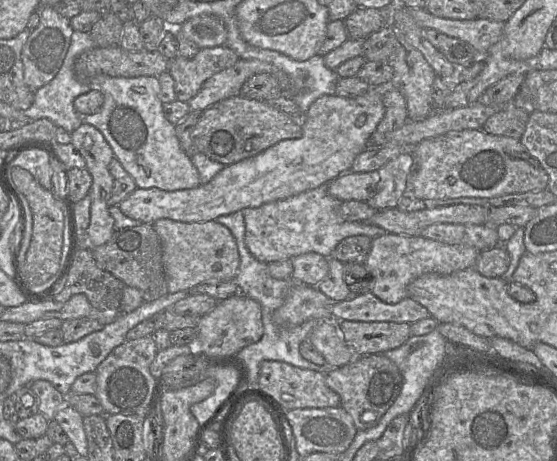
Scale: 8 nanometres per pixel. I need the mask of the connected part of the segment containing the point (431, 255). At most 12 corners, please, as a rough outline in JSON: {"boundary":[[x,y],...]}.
{"boundary":[[422,236],[372,239],[372,293],[408,297],[424,274],[473,268],[481,251]]}

